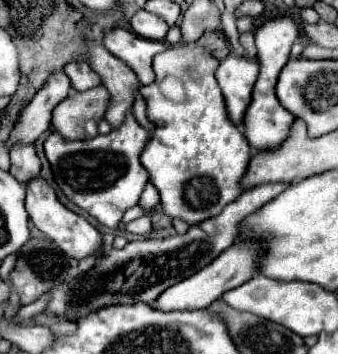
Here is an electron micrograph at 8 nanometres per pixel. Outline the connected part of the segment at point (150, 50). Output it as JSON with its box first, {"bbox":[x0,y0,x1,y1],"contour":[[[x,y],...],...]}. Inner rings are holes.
{"bbox":[104,29,166,85],"contour":[[[112,29],[110,33],[106,33],[104,47],[114,57],[124,61],[138,75],[142,85],[150,85],[154,81],[152,57],[166,49],[162,41],[142,39],[132,31],[124,31],[124,29]]]}

